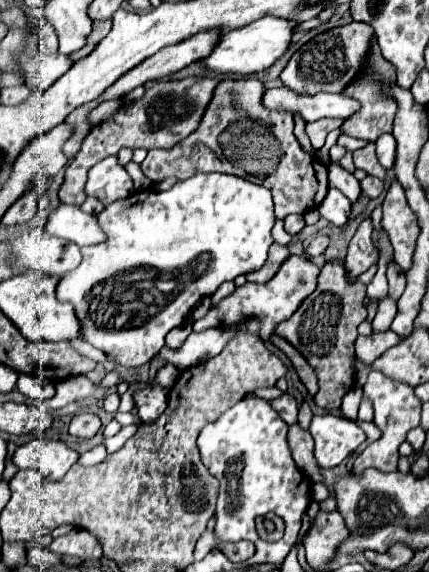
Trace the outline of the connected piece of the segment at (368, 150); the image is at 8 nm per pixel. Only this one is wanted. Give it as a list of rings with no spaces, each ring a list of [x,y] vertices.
[[[372,142],[368,146],[364,146],[364,148],[360,148],[360,150],[354,152],[354,164],[356,164],[356,168],[362,168],[366,174],[376,176],[382,182],[386,182],[386,178],[388,178],[388,172],[380,166],[380,162],[376,158]]]

